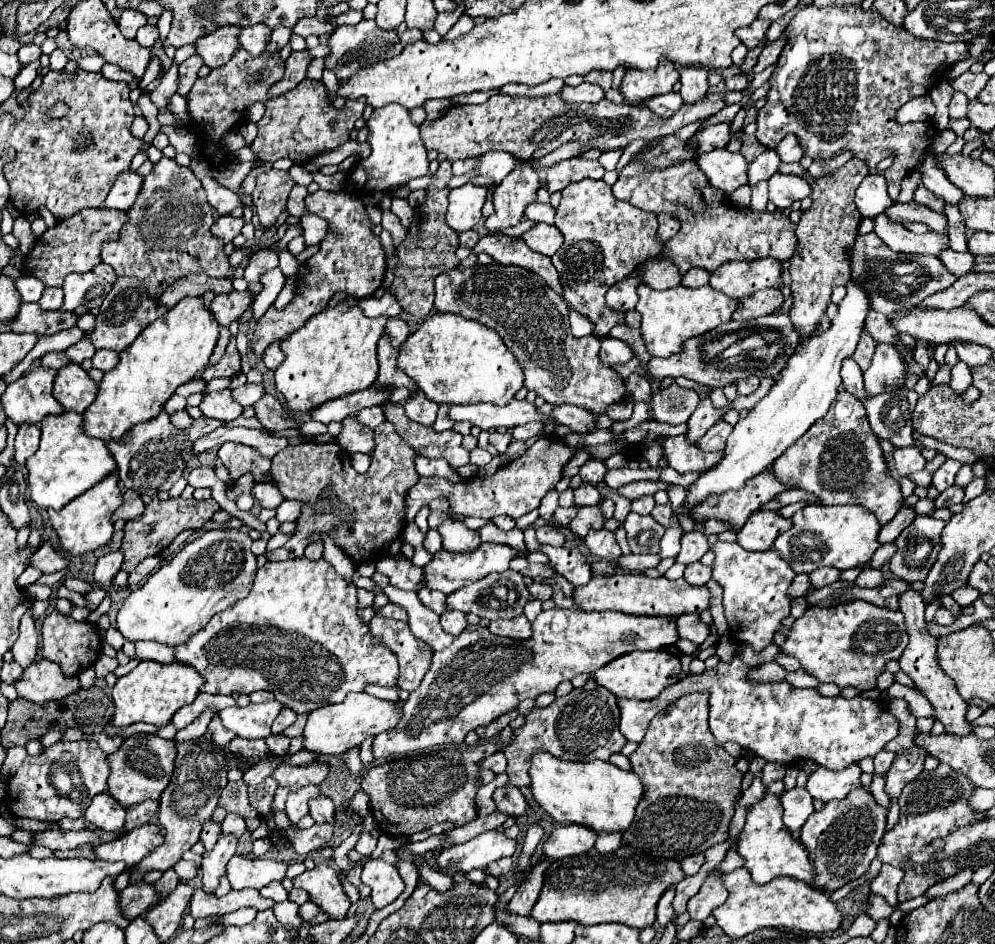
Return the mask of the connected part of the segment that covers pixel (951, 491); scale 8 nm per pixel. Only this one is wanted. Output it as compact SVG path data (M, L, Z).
M953 484L945 492L939 494L939 498L935 500L935 508L949 508L949 506L961 504L961 502L963 502L963 488Z

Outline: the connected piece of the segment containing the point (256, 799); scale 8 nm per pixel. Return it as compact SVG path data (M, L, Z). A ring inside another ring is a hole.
M271 754L251 770L243 774L243 782L249 786L249 802L253 808L257 808L259 814L269 814L273 804L273 794L277 790L277 780L273 778L273 770L287 758Z

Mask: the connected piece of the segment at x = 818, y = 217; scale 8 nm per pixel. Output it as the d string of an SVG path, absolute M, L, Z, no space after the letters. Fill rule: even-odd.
M851 158L843 168L815 178L811 184L811 208L803 212L797 224L797 252L789 260L791 274L791 322L797 326L801 340L809 338L817 326L817 320L825 316L825 308L831 300L831 290L843 286L851 278L851 250L857 238L861 214L853 202L853 194L859 182L869 174L867 166L859 158Z

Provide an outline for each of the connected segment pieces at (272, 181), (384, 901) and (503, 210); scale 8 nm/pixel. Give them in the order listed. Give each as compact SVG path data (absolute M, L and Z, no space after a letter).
M269 170L257 176L257 186L251 198L263 228L269 228L275 224L277 216L285 208L287 196L293 186L295 182L291 180L289 172L283 172L283 170Z
M369 860L363 866L361 880L363 884L371 886L371 902L375 908L383 908L395 902L405 888L397 868L383 860Z
M519 162L513 168L513 172L509 172L493 192L495 212L487 218L487 230L495 234L497 228L519 224L525 206L535 200L537 188L539 188L539 174L535 172L535 168Z

